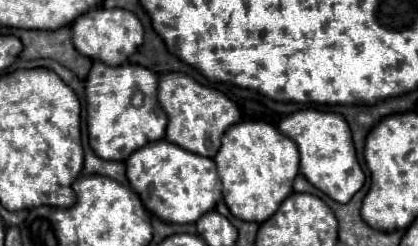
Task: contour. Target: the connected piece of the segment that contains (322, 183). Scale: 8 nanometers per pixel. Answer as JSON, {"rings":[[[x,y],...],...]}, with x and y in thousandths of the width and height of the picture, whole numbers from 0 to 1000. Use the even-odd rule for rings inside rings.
{"rings":[[[715,447],[682,467],[665,504],[672,545],[711,585],[720,667],[715,699],[768,780],[811,829],[830,829],[873,748],[873,707],[854,659],[835,512],[816,463],[763,455],[763,447]]]}

